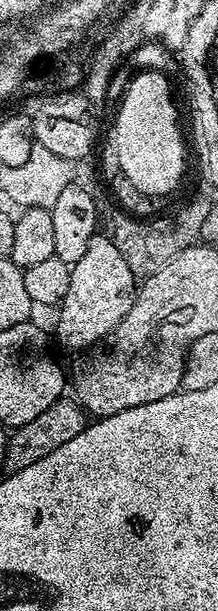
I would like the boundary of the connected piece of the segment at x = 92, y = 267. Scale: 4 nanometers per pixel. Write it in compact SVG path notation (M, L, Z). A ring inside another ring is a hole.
M97 235L90 239L86 252L78 263L72 266L70 291L60 300L56 317L56 333L68 349L87 351L100 344L122 319L136 298L138 278L132 274L122 251L113 243L111 236Z

